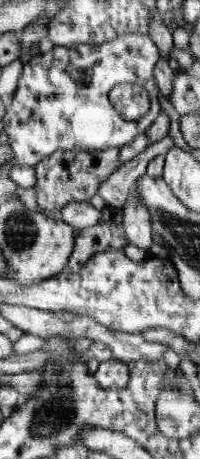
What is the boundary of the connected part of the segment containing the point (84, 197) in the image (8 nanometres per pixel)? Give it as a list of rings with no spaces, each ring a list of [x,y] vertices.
[[[117,147],[105,150],[58,150],[34,166],[37,205],[46,212],[57,212],[71,202],[89,202],[95,195],[99,184],[123,164],[120,163]]]

